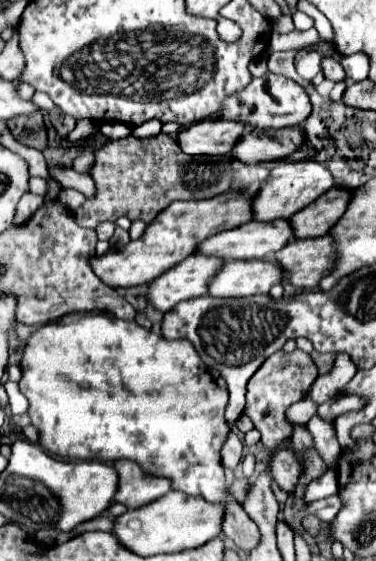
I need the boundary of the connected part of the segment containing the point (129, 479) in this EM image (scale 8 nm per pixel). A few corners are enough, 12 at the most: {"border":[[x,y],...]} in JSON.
{"border":[[117,460],[115,502],[141,508],[171,490],[137,462]]}

